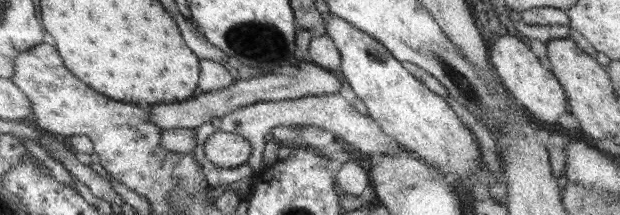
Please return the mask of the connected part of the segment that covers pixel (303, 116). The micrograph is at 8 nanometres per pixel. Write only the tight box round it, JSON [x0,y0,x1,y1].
[219,93,406,175]

